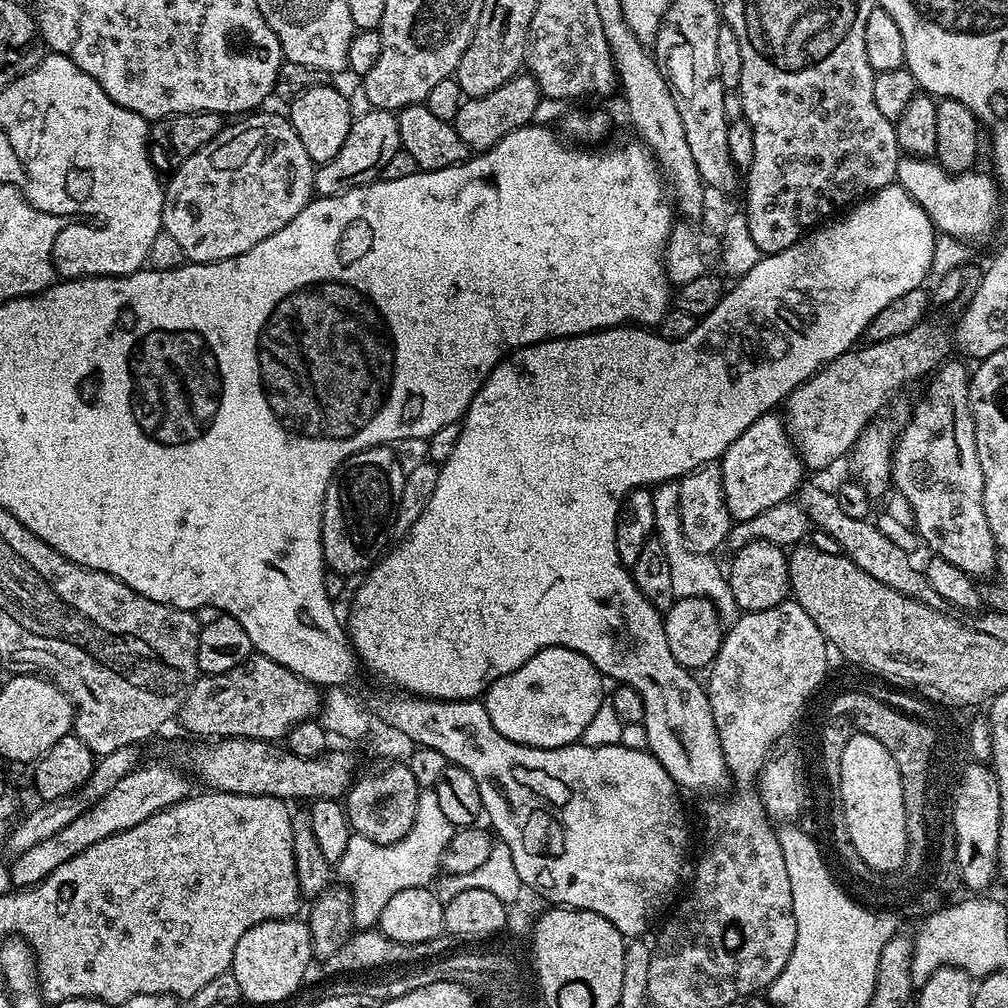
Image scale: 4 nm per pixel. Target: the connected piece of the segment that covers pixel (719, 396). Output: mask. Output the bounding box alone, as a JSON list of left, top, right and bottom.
[346,182,937,792]

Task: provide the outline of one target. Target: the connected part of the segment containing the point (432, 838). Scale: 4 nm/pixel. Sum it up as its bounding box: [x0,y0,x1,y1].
[334,790,453,929]

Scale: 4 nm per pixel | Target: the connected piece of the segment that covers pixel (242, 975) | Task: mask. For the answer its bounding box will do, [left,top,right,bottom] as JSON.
[231,918,313,1004]

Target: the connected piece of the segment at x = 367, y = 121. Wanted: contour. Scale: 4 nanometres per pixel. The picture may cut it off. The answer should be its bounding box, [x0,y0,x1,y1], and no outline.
[312,108,401,196]

